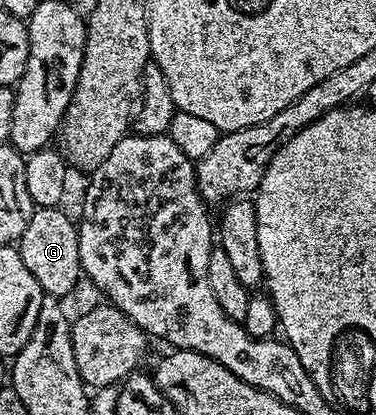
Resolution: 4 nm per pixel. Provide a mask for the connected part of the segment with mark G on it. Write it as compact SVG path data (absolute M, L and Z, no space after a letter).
M40 206L35 209L34 215L28 220L28 228L24 228L17 240L16 249L28 272L36 276L36 284L40 284L43 295L69 299L78 281L83 281L78 228L75 219L70 219L58 206Z

